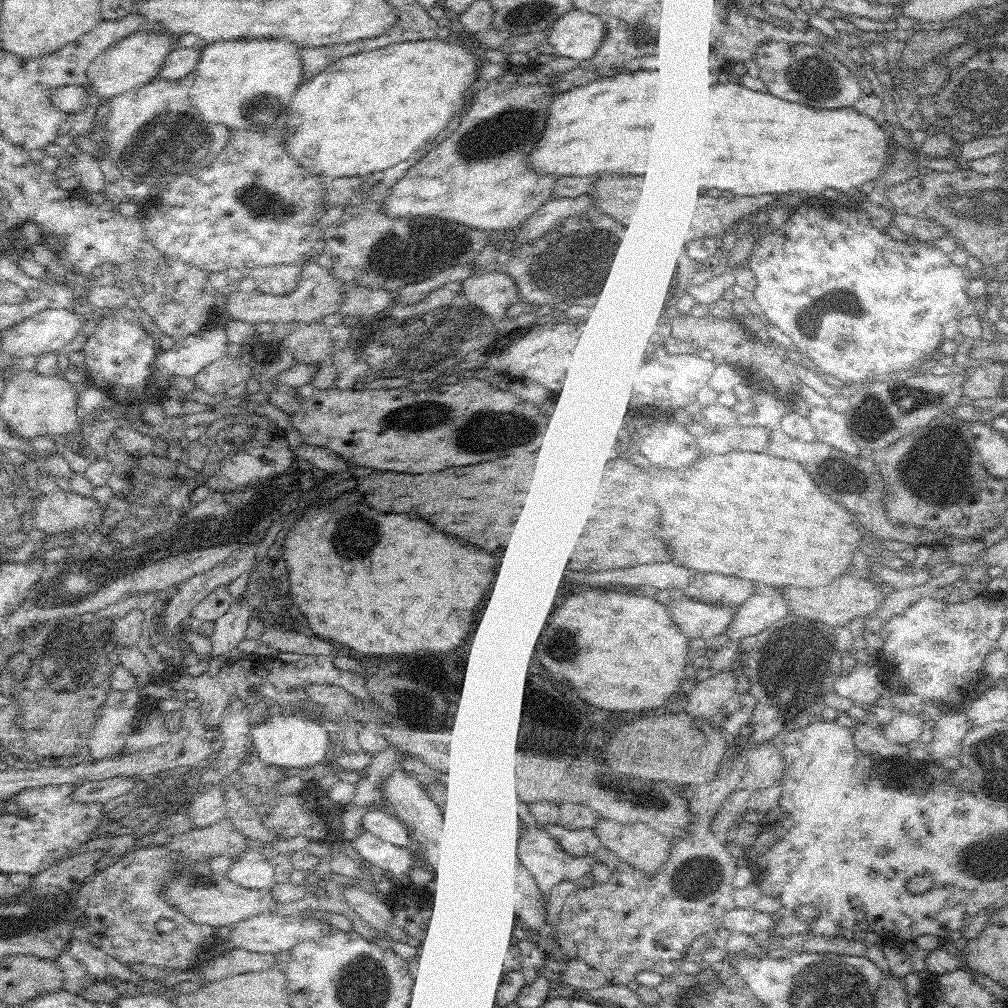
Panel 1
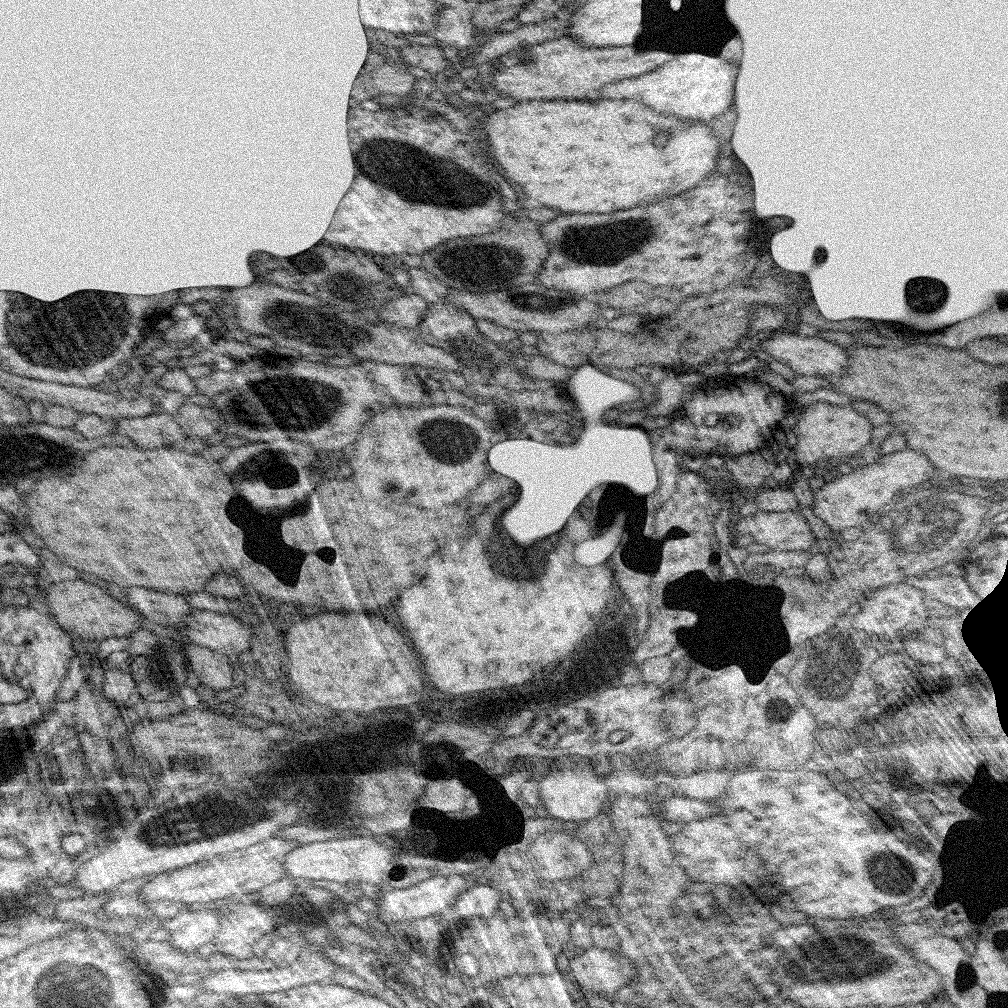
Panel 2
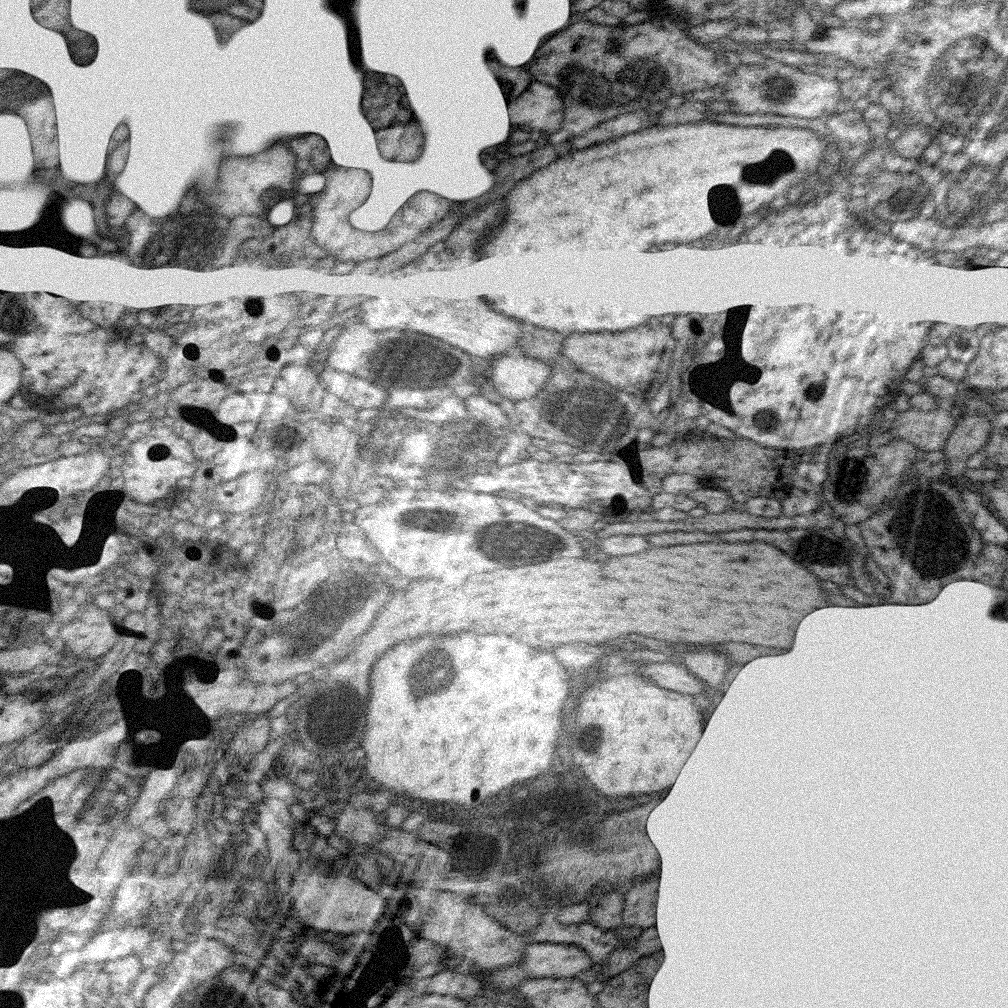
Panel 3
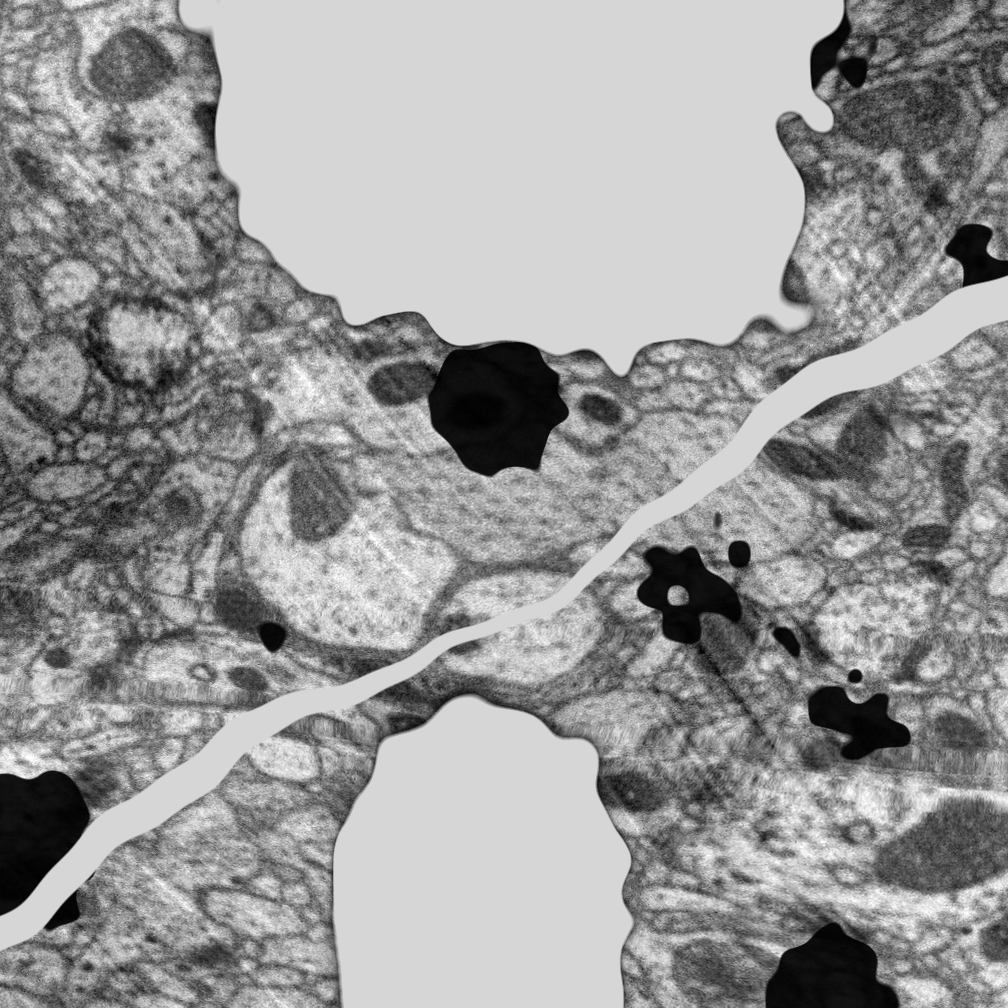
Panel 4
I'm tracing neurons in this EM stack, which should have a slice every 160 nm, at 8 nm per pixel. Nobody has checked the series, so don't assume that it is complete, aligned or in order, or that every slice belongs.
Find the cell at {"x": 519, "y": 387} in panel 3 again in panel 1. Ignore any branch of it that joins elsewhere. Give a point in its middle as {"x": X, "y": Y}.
{"x": 555, "y": 211}

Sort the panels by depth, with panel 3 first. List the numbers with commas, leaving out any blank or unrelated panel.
3, 1, 4, 2

